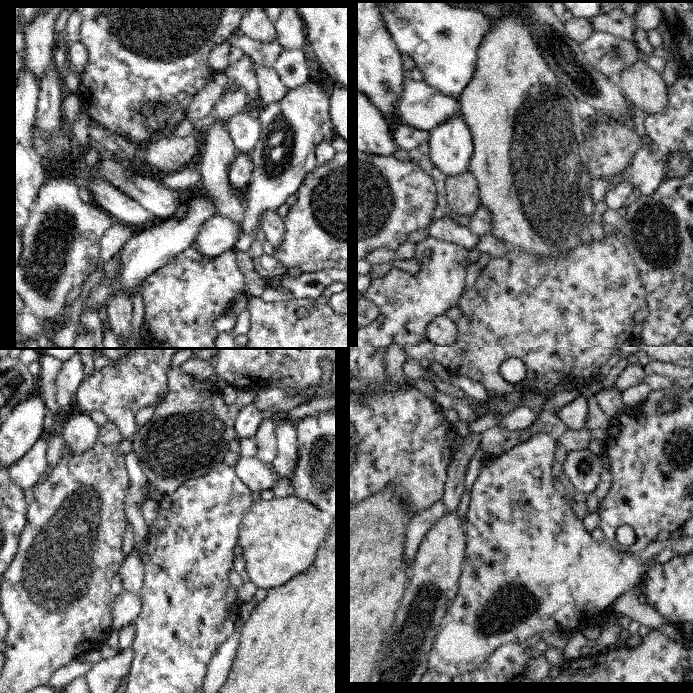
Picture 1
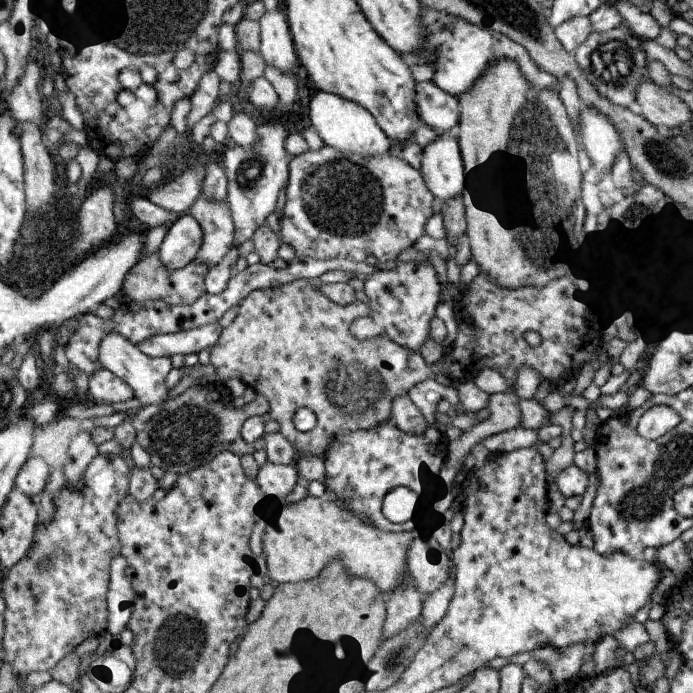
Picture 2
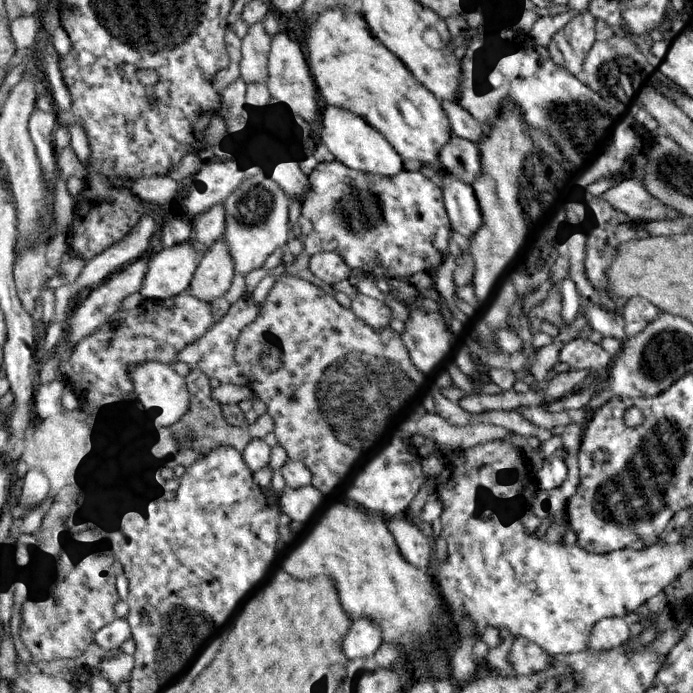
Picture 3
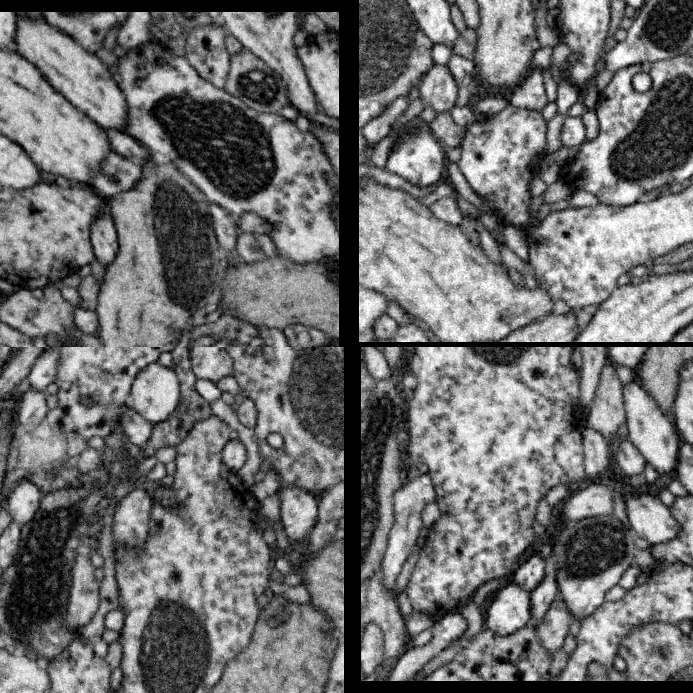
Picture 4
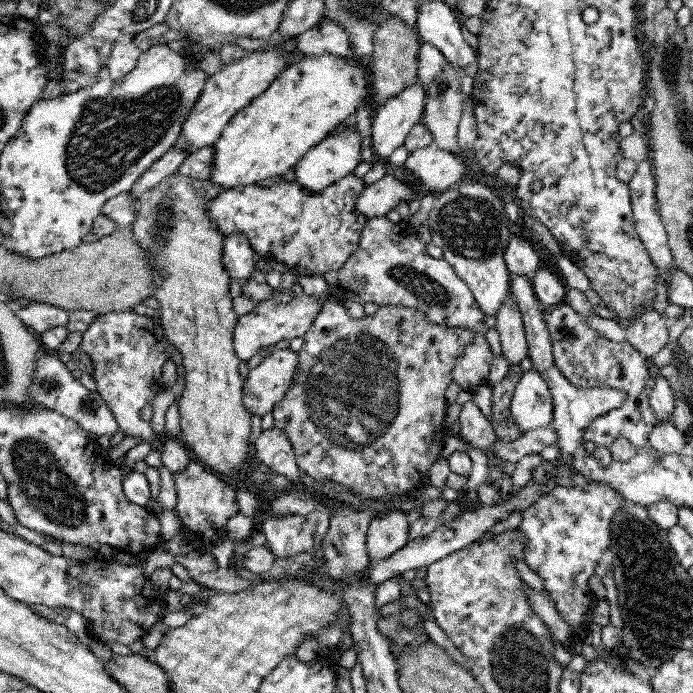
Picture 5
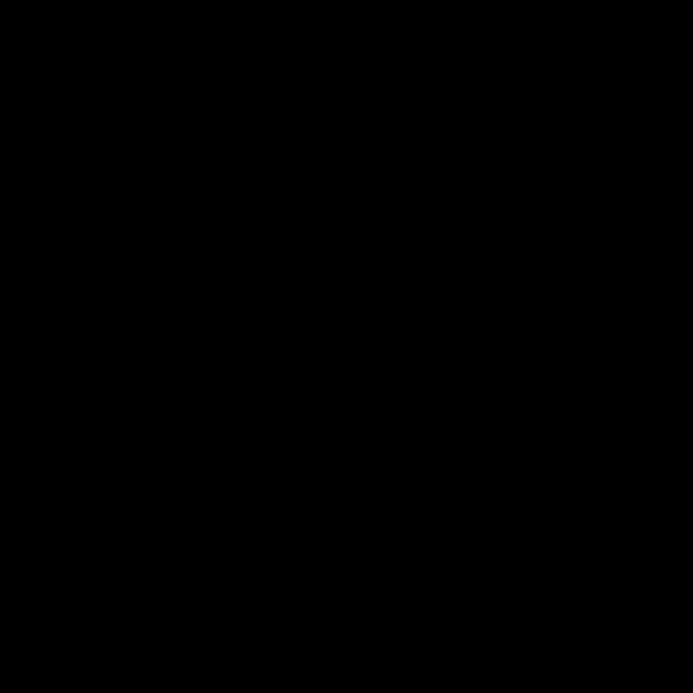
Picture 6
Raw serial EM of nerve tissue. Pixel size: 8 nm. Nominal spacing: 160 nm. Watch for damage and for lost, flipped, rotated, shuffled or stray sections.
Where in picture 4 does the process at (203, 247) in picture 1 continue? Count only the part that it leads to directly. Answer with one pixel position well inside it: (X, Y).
(510, 610)

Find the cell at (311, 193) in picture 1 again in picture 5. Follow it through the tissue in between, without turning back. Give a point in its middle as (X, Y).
(312, 233)

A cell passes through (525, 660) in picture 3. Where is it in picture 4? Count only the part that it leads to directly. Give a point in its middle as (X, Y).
(391, 243)

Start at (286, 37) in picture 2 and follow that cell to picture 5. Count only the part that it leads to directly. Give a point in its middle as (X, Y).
(391, 123)

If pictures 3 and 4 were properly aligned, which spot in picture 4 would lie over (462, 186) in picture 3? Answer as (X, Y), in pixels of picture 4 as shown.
(98, 190)

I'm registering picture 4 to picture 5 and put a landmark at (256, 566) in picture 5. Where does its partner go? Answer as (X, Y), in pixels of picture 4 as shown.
(448, 214)

